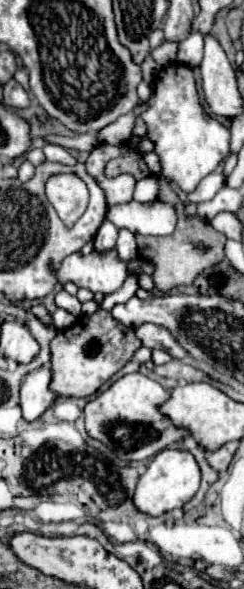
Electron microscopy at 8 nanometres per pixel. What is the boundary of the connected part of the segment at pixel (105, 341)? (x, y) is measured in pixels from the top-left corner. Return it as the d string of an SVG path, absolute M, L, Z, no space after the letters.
M98 309L92 315L82 315L72 327L58 331L50 341L52 381L50 389L60 397L90 397L118 369L122 369L142 343L132 329L116 323L108 311Z

